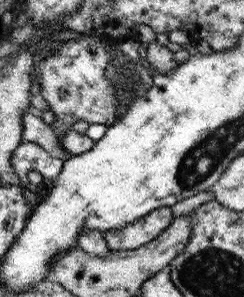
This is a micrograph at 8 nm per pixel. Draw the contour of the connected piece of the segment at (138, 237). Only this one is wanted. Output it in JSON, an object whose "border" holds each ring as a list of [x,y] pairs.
{"border":[[[172,206],[158,208],[134,223],[104,232],[104,241],[106,241],[108,249],[135,250],[156,239],[171,225],[172,219],[174,219],[172,209]]]}

